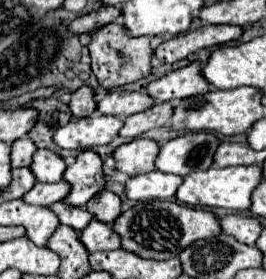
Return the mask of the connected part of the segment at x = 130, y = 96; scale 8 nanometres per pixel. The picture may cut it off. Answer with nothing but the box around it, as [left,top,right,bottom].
[98,90,154,116]

